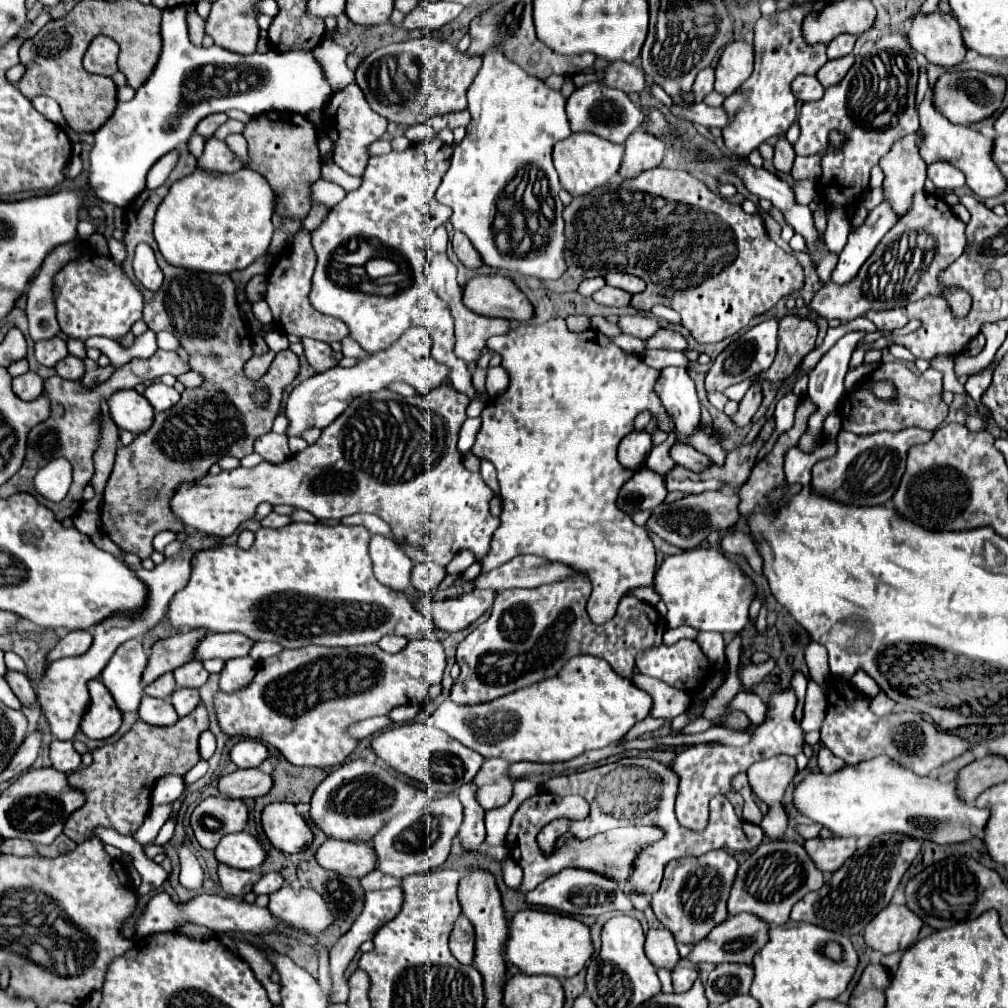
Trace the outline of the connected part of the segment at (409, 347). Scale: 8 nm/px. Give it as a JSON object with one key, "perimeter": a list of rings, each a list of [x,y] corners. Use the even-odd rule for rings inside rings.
{"perimeter":[[[412,328],[402,334],[400,340],[388,350],[372,354],[368,362],[358,362],[352,368],[330,368],[326,372],[320,372],[304,382],[300,382],[286,400],[284,416],[288,418],[288,430],[286,436],[302,436],[304,430],[318,426],[320,430],[326,428],[338,414],[346,410],[346,406],[368,392],[376,392],[380,388],[386,388],[392,382],[406,382],[414,386],[420,394],[428,394],[430,390],[438,388],[442,380],[448,376],[448,368],[438,364],[432,358],[432,334],[426,328]]]}

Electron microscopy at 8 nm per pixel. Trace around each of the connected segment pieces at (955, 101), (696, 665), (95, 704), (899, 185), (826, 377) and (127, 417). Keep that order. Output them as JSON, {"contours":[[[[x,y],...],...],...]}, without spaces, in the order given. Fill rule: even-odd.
{"contours":[[[[958,70],[958,72],[944,72],[938,76],[934,90],[932,90],[932,102],[934,108],[946,116],[952,124],[974,124],[988,116],[992,116],[1000,106],[1004,98],[1006,82],[1000,76],[988,76],[976,70]]],[[[680,640],[674,646],[658,646],[636,656],[636,666],[642,674],[664,680],[666,684],[692,690],[710,670],[708,658],[692,640]]],[[[98,678],[88,682],[88,690],[90,706],[80,722],[80,730],[92,740],[106,740],[120,728],[122,714],[116,710],[110,692]]],[[[916,132],[900,138],[878,166],[884,172],[884,202],[902,218],[910,210],[914,194],[924,190],[926,182],[926,164],[916,150]]],[[[850,332],[846,336],[842,336],[822,358],[820,362],[810,370],[810,382],[808,382],[808,398],[812,404],[816,404],[816,412],[808,418],[808,428],[804,432],[804,436],[800,438],[798,442],[798,448],[806,454],[812,454],[818,446],[820,446],[820,436],[822,436],[822,426],[824,426],[824,420],[828,418],[828,414],[832,414],[840,402],[840,398],[844,396],[844,376],[848,372],[848,360],[858,344],[858,340],[864,336],[864,332]]],[[[118,390],[108,400],[108,408],[116,426],[132,434],[146,432],[154,422],[152,404],[136,390]]]]}

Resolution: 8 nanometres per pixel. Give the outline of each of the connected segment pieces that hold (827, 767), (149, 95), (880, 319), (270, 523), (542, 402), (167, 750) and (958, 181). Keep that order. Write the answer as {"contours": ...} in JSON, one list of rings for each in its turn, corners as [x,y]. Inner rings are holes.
{"contours":[[[[824,744],[818,748],[818,768],[820,768],[820,772],[832,774],[832,772],[840,770],[842,764],[844,764],[842,758],[836,758]]],[[[186,6],[164,10],[164,44],[154,74],[136,90],[130,102],[118,102],[108,122],[94,134],[96,144],[90,152],[88,190],[98,200],[112,202],[118,208],[128,206],[146,188],[146,174],[154,162],[170,150],[184,146],[198,122],[210,114],[228,112],[232,108],[250,116],[274,110],[308,114],[312,110],[322,110],[332,96],[332,88],[312,52],[270,50],[244,56],[216,45],[196,47],[188,40],[186,16]],[[138,136],[142,144],[138,144]]],[[[892,308],[892,310],[884,310],[884,312],[866,312],[866,318],[878,328],[878,330],[886,330],[892,332],[894,328],[902,328],[908,324],[908,318],[904,314],[902,308]]],[[[270,512],[266,518],[262,518],[262,526],[268,526],[268,528],[278,528],[278,526],[286,526],[286,524],[290,524],[292,520],[290,520],[290,516],[280,516],[280,514],[276,514],[276,512]]],[[[552,318],[546,324],[520,324],[510,330],[510,334],[492,336],[488,338],[486,348],[502,356],[502,366],[510,374],[510,386],[502,396],[486,404],[482,428],[470,450],[474,456],[486,458],[496,466],[502,498],[500,528],[492,538],[488,558],[480,560],[482,570],[492,570],[520,554],[536,554],[546,560],[580,568],[590,576],[594,586],[594,594],[588,600],[588,614],[592,622],[604,624],[616,614],[620,598],[630,588],[652,584],[656,570],[656,552],[646,528],[636,526],[628,514],[616,508],[620,486],[634,476],[634,470],[624,468],[616,460],[616,446],[634,430],[634,418],[648,410],[652,418],[658,420],[662,432],[674,434],[678,442],[710,454],[714,464],[722,464],[726,452],[714,438],[700,430],[692,436],[676,432],[672,418],[652,390],[658,370],[646,366],[640,356],[626,354],[596,330],[576,334],[566,328],[562,318]]],[[[200,702],[188,716],[180,718],[170,728],[162,730],[160,726],[138,720],[116,744],[94,750],[94,762],[88,768],[68,774],[68,784],[80,790],[86,802],[70,814],[64,824],[64,834],[76,844],[94,838],[96,828],[112,828],[124,836],[134,834],[150,810],[152,784],[164,774],[186,774],[198,764],[198,738],[208,726],[208,710]]],[[[948,162],[930,164],[928,180],[932,180],[938,188],[946,188],[946,190],[956,190],[966,184],[964,174],[960,174],[960,170],[956,170],[954,166],[948,166]]]]}

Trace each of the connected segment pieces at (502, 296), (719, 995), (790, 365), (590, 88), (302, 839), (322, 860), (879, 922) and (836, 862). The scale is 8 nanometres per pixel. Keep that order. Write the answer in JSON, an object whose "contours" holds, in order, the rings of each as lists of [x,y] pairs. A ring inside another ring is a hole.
{"contours":[[[[476,276],[464,286],[464,304],[480,316],[494,316],[504,320],[532,320],[534,306],[504,276]]],[[[718,964],[704,984],[706,998],[712,1004],[722,1004],[736,994],[748,994],[752,984],[752,966],[748,964]]],[[[786,316],[780,320],[778,332],[778,350],[772,366],[762,372],[762,380],[784,380],[794,368],[802,362],[802,358],[814,350],[818,328],[812,320],[802,320],[796,316]]],[[[590,82],[582,88],[576,88],[566,102],[566,114],[572,126],[572,132],[590,132],[614,144],[624,144],[626,138],[642,124],[642,110],[628,98],[626,92],[608,88],[602,82]]],[[[288,802],[268,804],[264,808],[262,830],[270,844],[284,854],[296,854],[312,844],[312,832],[308,824],[296,812],[294,804]]],[[[328,838],[316,850],[314,858],[324,870],[350,878],[362,878],[376,868],[376,854],[372,854],[372,846],[362,842],[342,842]]],[[[888,904],[864,928],[864,942],[872,950],[892,954],[896,950],[906,950],[916,940],[920,928],[920,918],[916,918],[906,906]]],[[[812,838],[804,842],[806,854],[812,858],[816,868],[824,874],[836,872],[856,850],[856,840],[854,838]]]]}

